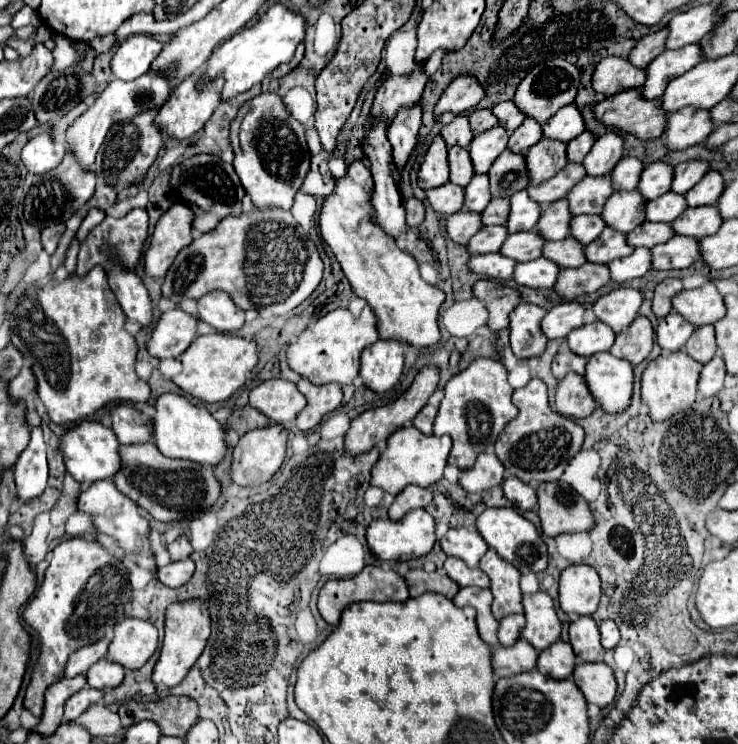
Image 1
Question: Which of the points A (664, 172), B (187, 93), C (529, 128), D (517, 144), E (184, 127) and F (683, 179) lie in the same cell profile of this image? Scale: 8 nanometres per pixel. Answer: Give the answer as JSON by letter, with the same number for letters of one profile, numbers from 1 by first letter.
{"A":1,"B":2,"C":3,"D":3,"E":2,"F":4}

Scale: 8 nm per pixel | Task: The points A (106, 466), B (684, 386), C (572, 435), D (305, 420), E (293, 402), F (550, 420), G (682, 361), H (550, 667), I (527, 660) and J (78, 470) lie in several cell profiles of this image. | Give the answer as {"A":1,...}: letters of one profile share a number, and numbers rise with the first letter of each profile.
{"A":1,"B":2,"C":3,"D":4,"E":5,"F":3,"G":2,"H":6,"I":7,"J":1}

